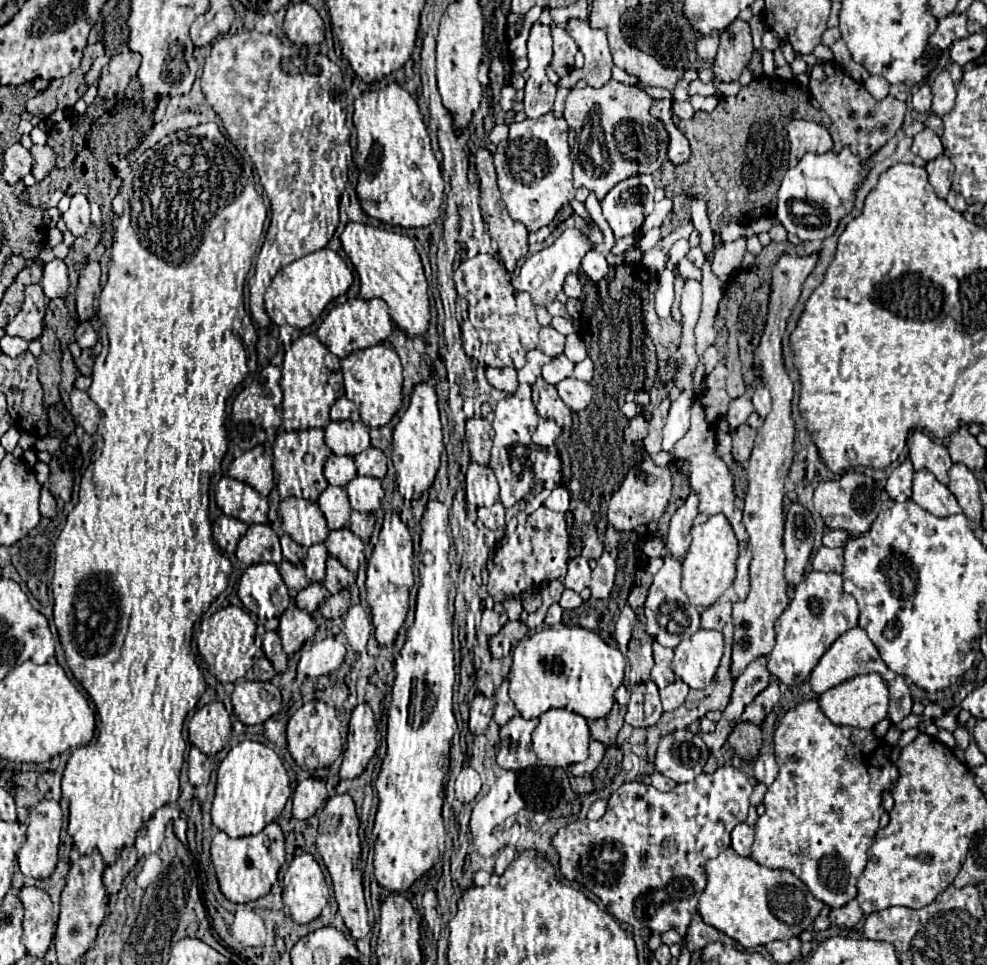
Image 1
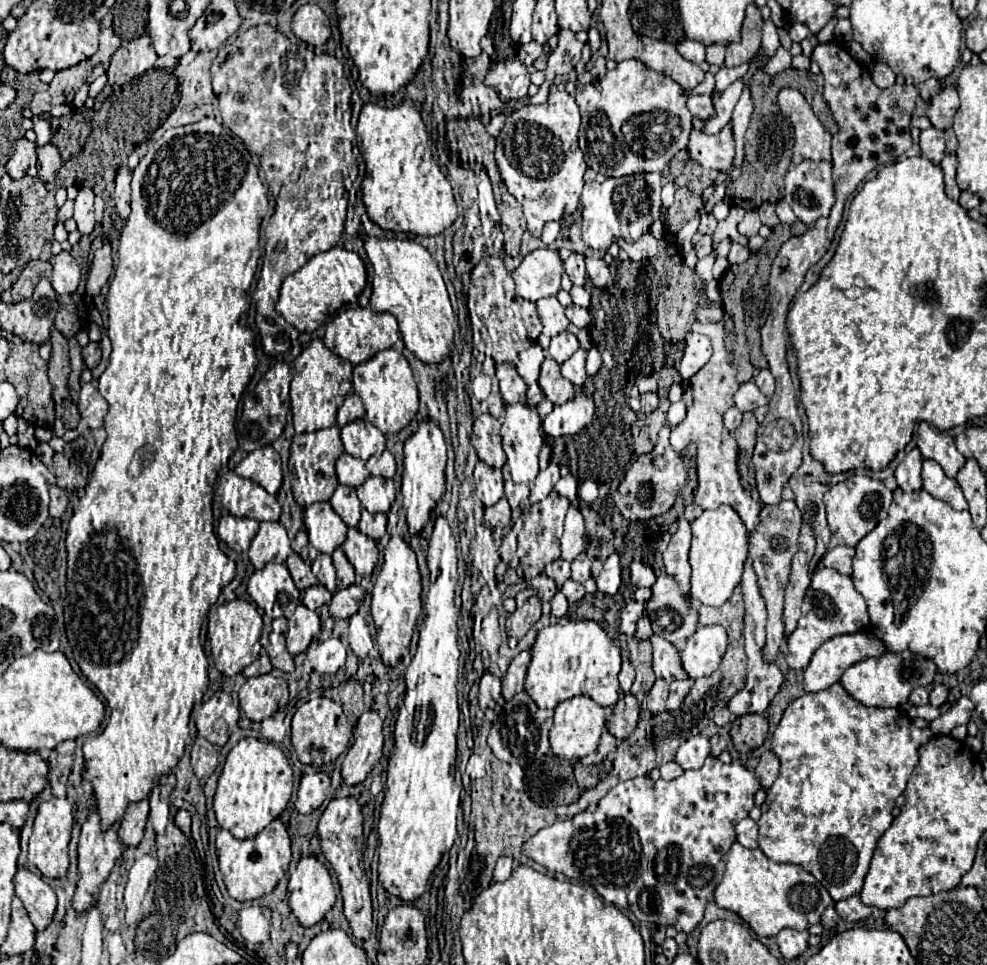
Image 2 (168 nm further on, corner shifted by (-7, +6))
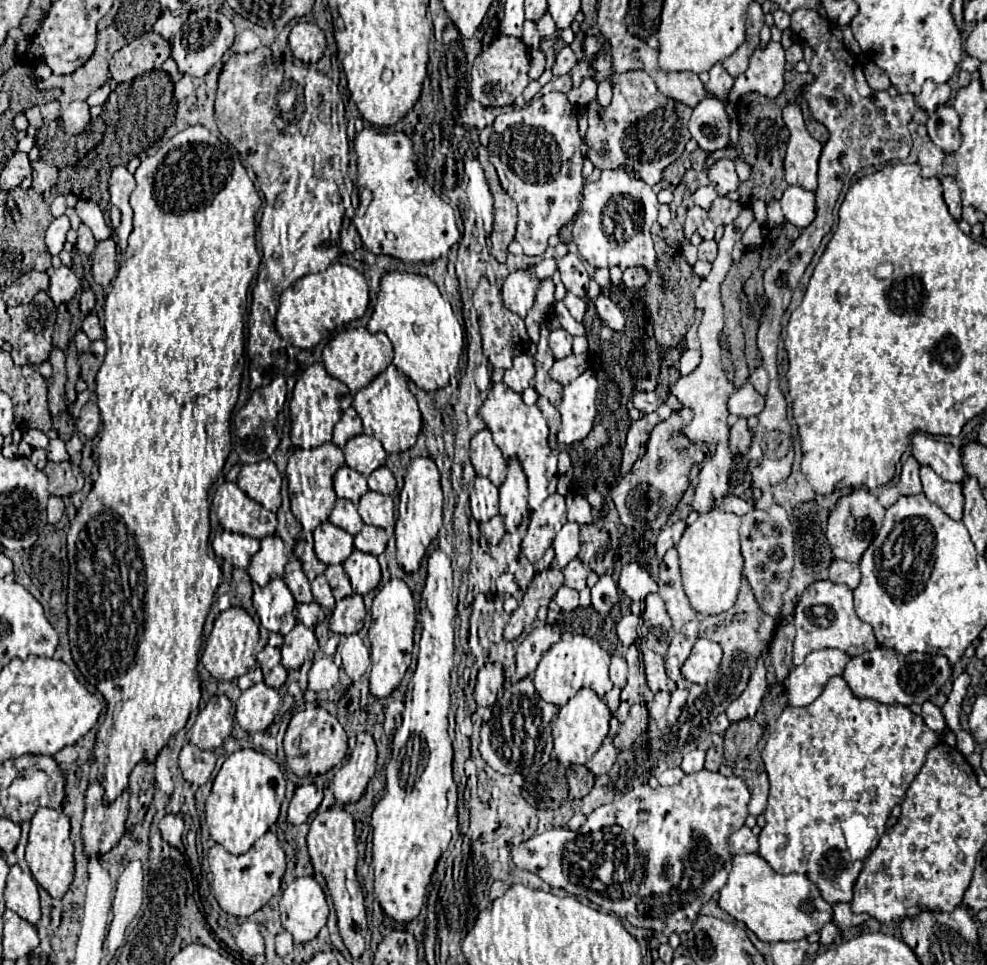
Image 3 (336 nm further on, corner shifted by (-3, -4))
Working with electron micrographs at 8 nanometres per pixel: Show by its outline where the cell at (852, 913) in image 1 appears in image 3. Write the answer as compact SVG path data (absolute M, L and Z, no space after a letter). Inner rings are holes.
M843 902L835 904L835 906L833 906L833 912L835 912L833 922L835 922L841 930L849 930L849 928L853 928L853 926L859 926L861 922L865 922L865 920L869 918L867 914L855 914L855 912L851 912L851 906L849 906L849 904L843 904Z

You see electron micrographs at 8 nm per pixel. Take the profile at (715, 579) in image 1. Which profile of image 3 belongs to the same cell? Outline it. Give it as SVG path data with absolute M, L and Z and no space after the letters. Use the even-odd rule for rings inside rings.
M711 510L701 514L693 524L689 524L675 546L679 552L683 588L691 606L703 616L715 616L727 612L741 588L744 560L739 552L739 526L741 518L735 514L725 514Z

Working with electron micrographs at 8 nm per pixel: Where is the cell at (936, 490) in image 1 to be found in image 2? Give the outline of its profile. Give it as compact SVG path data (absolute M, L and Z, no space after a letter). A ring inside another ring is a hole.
M923 460L923 488L937 500L951 504L955 510L967 510L967 502L955 478L945 476L941 466L935 460Z

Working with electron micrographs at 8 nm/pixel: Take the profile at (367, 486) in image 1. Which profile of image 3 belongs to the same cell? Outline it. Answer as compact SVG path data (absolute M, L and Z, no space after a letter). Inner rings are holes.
M369 490L359 502L359 514L365 524L387 529L395 524L394 500Z

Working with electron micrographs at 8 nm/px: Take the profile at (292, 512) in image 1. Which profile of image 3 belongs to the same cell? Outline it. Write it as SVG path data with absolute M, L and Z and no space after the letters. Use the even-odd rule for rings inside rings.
M323 522L315 532L315 554L323 564L343 564L353 552L353 536L345 530Z

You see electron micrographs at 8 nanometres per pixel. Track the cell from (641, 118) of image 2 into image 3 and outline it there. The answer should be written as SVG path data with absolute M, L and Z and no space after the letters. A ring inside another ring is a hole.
M633 70L617 74L617 78L613 78L611 106L603 108L597 104L597 100L587 106L587 158L591 158L591 162L601 170L627 164L633 168L635 178L641 178L649 186L655 186L661 180L663 170L683 154L685 144L691 140L691 134L687 130L691 112L693 110L689 106L677 102L675 116L675 104L657 90L655 82L647 72Z

